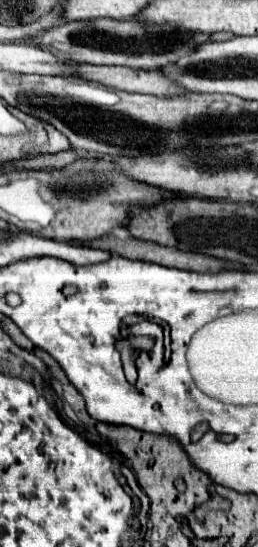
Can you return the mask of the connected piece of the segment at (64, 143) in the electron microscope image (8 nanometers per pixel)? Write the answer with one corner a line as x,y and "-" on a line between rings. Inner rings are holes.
46,125
48,133
50,133
50,145
46,147
46,153
58,153
58,151
68,151
70,149
70,141
66,135
60,135
60,131
52,125

